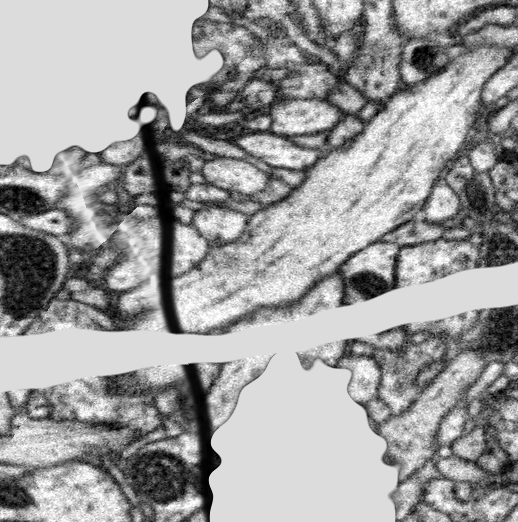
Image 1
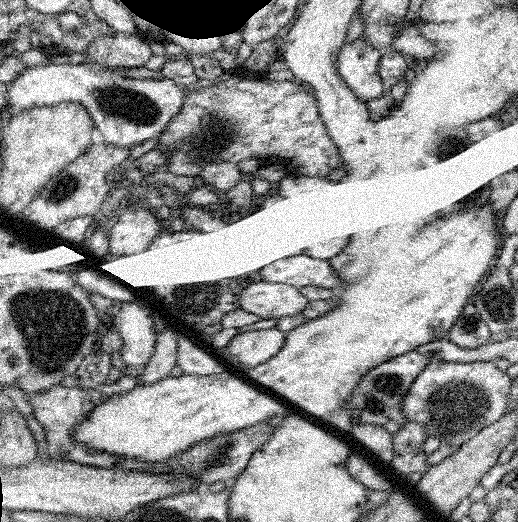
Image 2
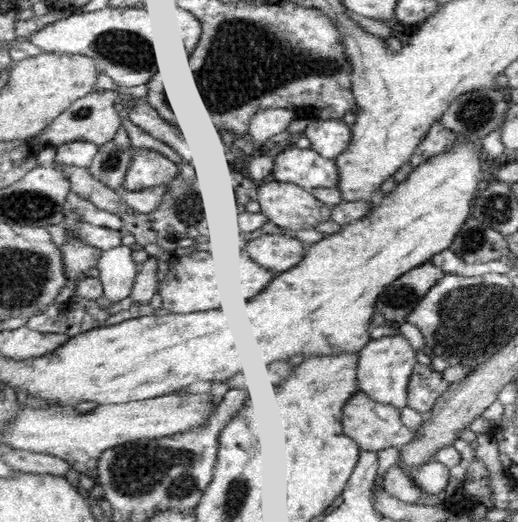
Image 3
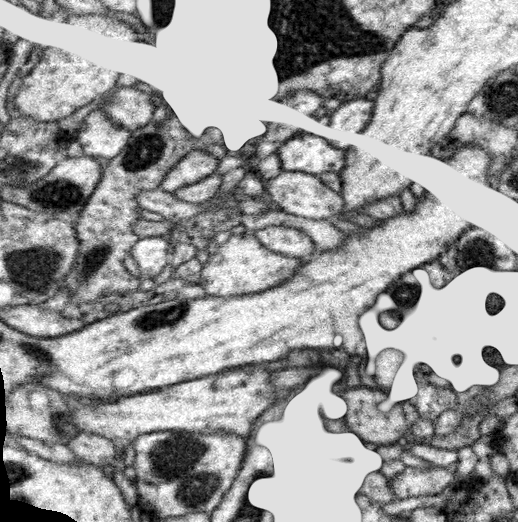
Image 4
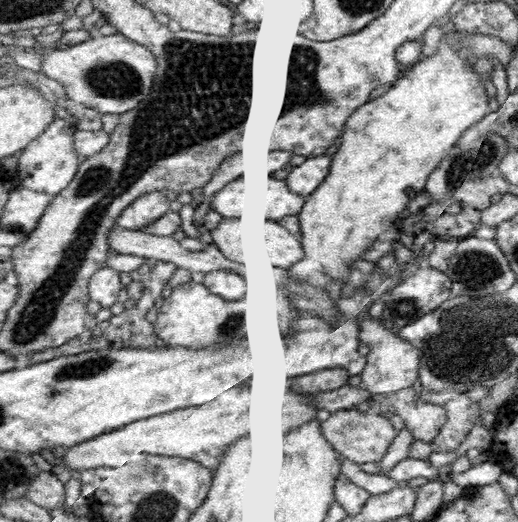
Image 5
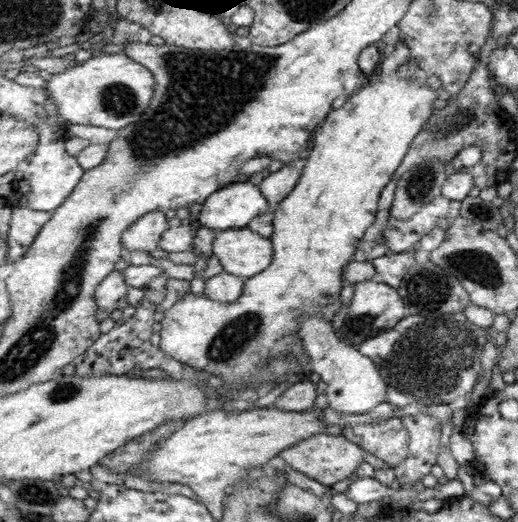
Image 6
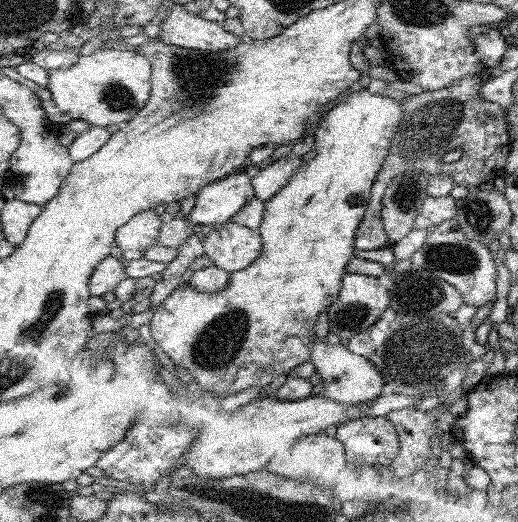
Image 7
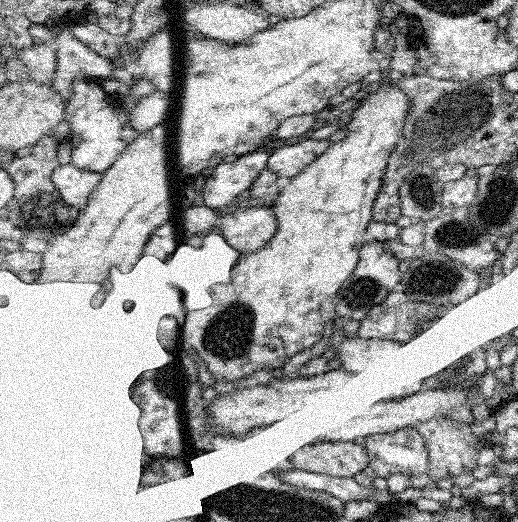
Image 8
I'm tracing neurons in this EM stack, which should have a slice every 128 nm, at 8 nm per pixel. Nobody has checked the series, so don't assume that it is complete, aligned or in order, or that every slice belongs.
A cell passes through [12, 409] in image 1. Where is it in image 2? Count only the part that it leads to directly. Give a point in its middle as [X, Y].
[14, 445]

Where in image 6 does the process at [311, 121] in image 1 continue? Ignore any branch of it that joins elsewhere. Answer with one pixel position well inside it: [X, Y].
[277, 187]

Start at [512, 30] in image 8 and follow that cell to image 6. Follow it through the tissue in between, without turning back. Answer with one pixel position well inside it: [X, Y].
[508, 66]

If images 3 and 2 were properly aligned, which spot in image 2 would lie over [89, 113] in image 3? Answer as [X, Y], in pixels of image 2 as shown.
[79, 183]

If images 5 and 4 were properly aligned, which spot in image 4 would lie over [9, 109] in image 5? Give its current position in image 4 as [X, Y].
[69, 65]

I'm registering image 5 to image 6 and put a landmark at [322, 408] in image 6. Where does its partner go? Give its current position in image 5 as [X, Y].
[361, 386]

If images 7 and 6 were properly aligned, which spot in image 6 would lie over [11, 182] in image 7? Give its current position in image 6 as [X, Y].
[22, 188]

